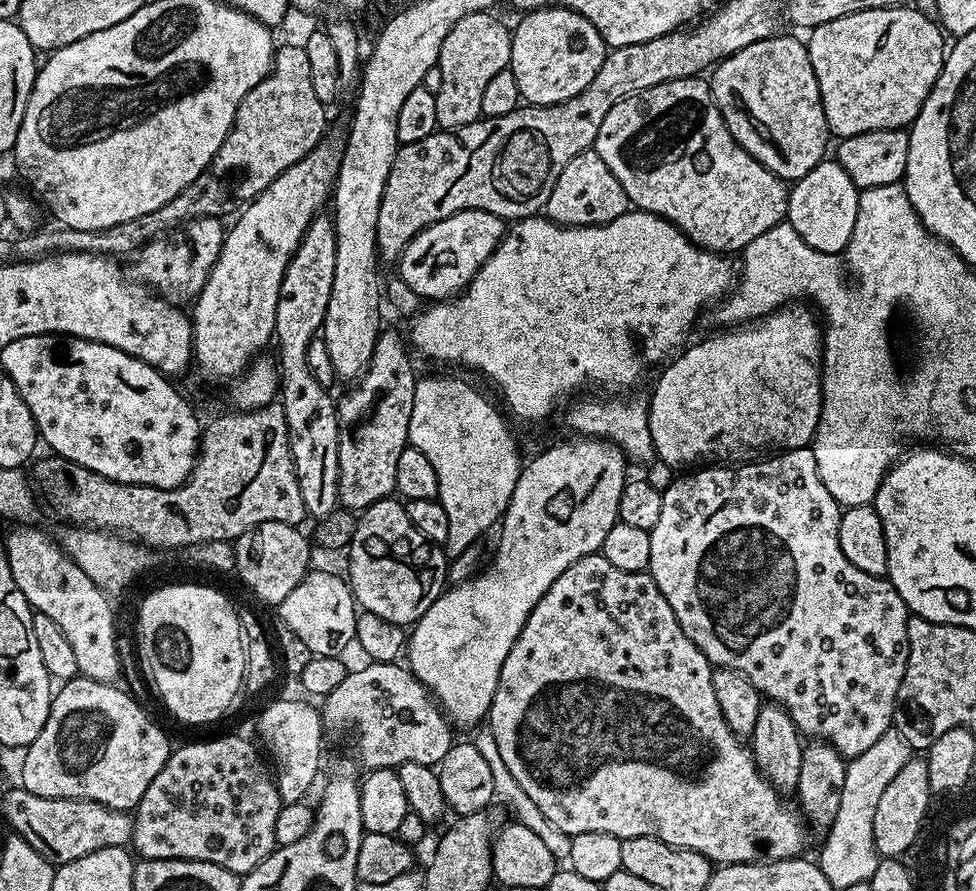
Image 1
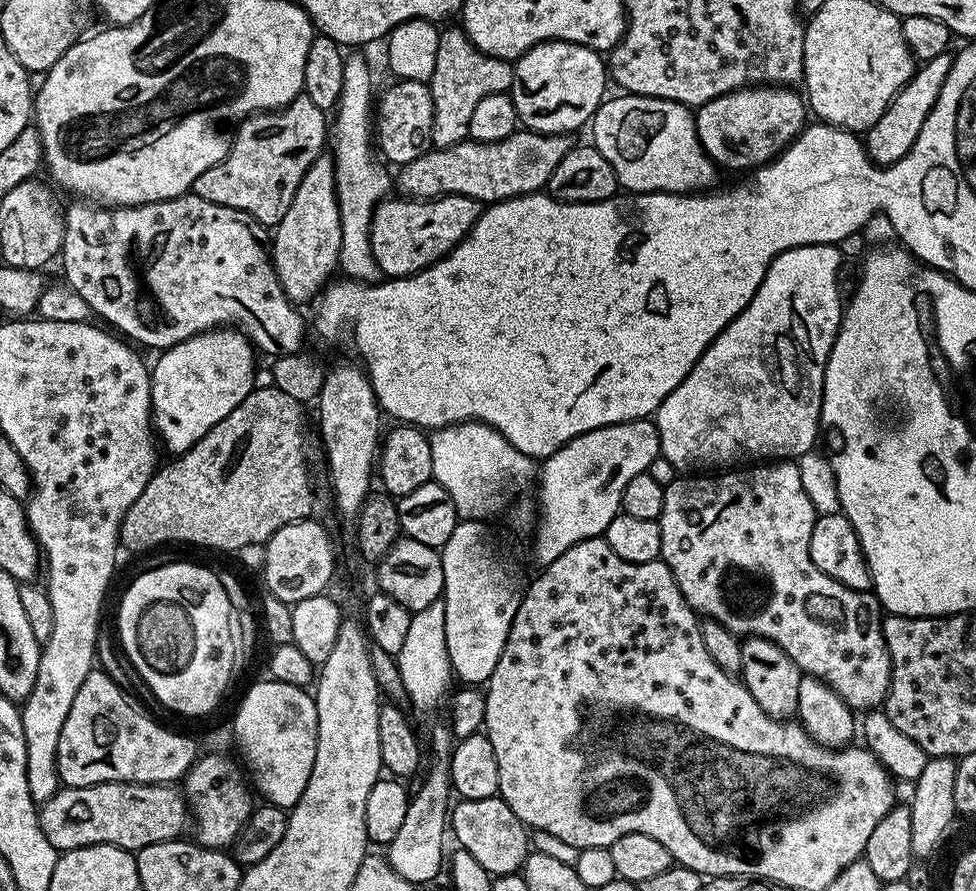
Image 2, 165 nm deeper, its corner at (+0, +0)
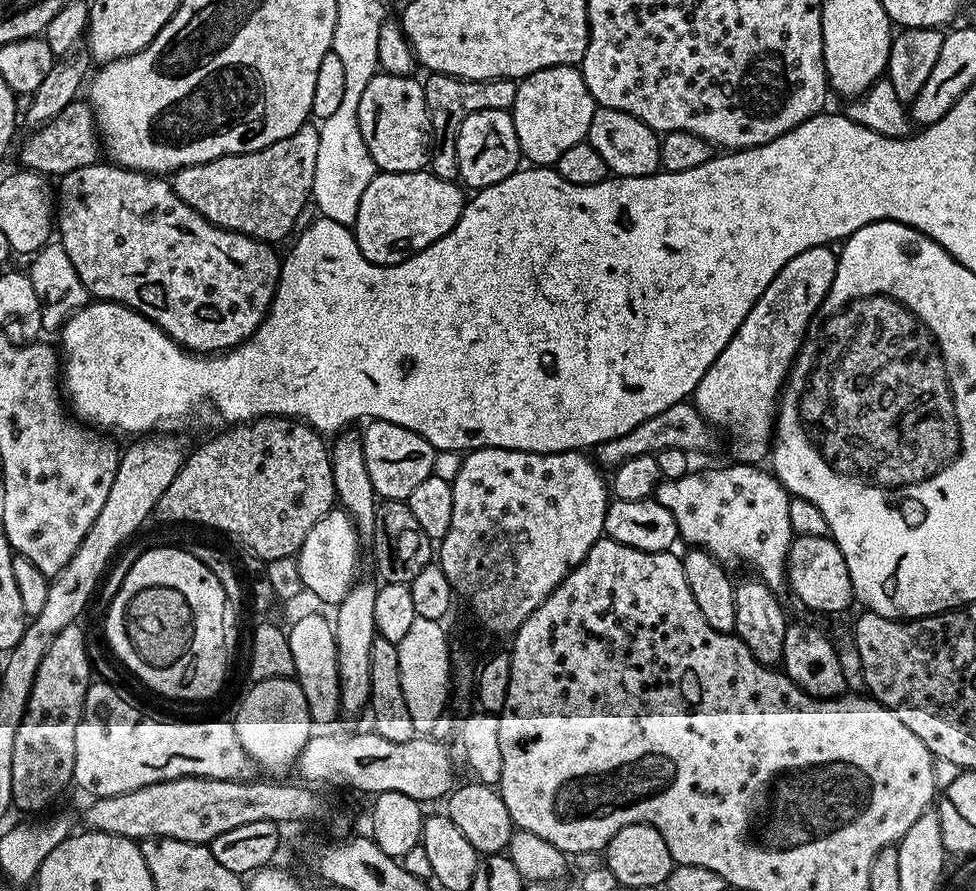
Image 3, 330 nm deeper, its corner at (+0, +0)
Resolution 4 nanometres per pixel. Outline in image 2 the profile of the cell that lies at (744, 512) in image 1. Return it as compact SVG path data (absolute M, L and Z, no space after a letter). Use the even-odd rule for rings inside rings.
M760 462L755 466L724 470L719 474L684 474L670 482L664 490L664 505L659 518L662 530L660 559L666 566L672 568L674 578L678 582L678 590L682 590L693 612L726 626L726 630L730 630L738 637L761 636L772 640L778 646L782 646L786 654L790 654L792 661L800 667L801 673L826 682L852 709L876 710L883 705L884 699L888 696L892 677L892 663L884 637L880 602L871 591L850 590L850 586L842 586L842 582L834 582L830 574L822 574L822 570L814 566L810 558L810 534L814 530L817 515L810 502L810 494L806 494L806 490L802 487L802 474L799 463L796 462Z

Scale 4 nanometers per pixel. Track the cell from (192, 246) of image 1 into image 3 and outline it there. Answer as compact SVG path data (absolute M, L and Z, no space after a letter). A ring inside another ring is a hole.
M97 162L90 166L82 166L78 170L70 170L70 174L59 177L60 202L58 198L58 242L66 250L70 262L74 262L74 270L78 278L82 278L82 286L86 286L89 297L96 300L109 300L115 304L126 306L135 312L141 312L150 322L154 322L176 344L197 354L220 354L229 348L236 347L244 340L249 340L263 322L268 307L276 293L276 283L280 277L281 257L276 257L276 252L271 243L256 240L234 230L219 228L217 224L210 223L198 210L186 206L182 198L172 189L171 183L163 175L136 172L132 168L120 168L111 162Z

